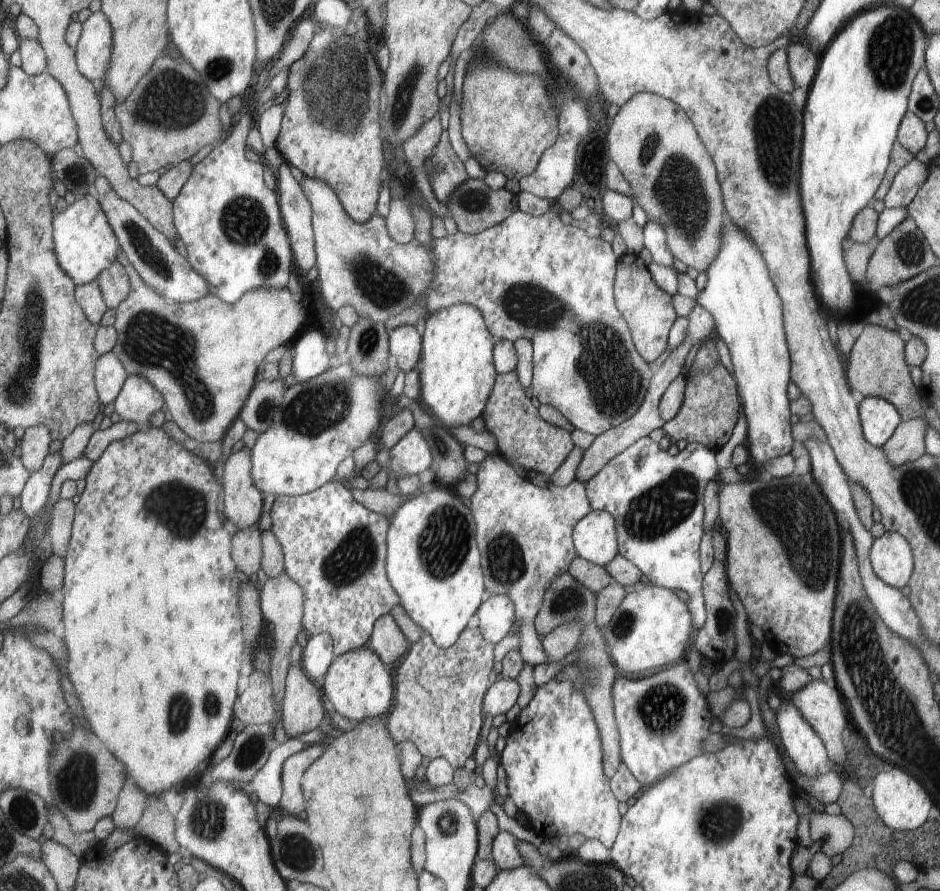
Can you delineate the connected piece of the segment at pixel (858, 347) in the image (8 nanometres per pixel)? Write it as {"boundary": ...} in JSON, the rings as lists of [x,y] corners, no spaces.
{"boundary":[[[865,325],[847,354],[846,369],[849,387],[858,390],[864,397],[879,397],[892,403],[897,410],[901,410],[902,421],[923,416],[919,396],[915,396],[915,386],[909,378],[909,365],[904,358],[904,346],[903,340],[895,330],[879,325]]]}

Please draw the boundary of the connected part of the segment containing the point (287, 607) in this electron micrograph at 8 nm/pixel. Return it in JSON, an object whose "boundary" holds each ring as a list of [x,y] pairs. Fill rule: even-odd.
{"boundary":[[[285,571],[279,573],[275,578],[268,578],[261,590],[258,591],[258,596],[263,620],[267,624],[273,624],[274,648],[273,654],[271,654],[272,665],[268,670],[268,675],[274,692],[277,715],[277,704],[279,704],[284,695],[284,680],[289,666],[289,651],[295,644],[297,634],[303,632],[301,619],[304,596],[301,587],[292,578],[289,578]]]}

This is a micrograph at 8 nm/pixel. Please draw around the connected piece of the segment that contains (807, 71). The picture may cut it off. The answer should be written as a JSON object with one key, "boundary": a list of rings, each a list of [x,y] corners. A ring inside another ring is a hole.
{"boundary":[[[791,42],[786,46],[786,57],[794,86],[809,87],[818,65],[817,50],[807,49],[801,44]]]}

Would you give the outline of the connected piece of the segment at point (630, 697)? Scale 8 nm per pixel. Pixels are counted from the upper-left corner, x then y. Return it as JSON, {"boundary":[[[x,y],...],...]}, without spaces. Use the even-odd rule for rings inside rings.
{"boundary":[[[676,664],[649,677],[618,674],[612,684],[612,702],[619,727],[621,758],[639,784],[653,784],[689,758],[701,754],[701,740],[709,731],[711,714],[705,695],[695,686],[691,670]]]}

